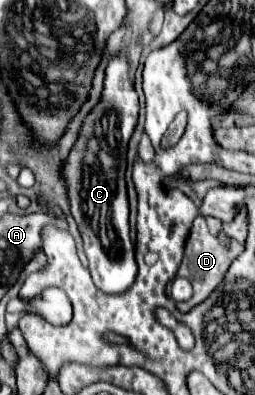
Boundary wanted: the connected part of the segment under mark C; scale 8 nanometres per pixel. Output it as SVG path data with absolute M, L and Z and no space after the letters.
M123 55L109 59L101 101L85 119L81 137L77 139L65 167L71 215L75 217L85 243L93 283L103 293L123 293L135 283L137 277L135 245L129 237L129 197L125 171L129 139L139 119L139 99L127 71L129 65Z

